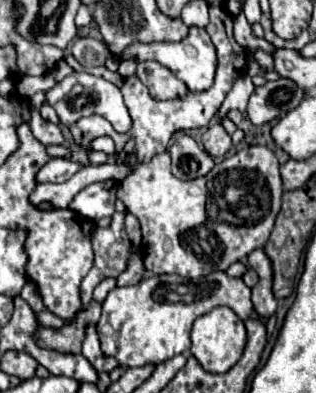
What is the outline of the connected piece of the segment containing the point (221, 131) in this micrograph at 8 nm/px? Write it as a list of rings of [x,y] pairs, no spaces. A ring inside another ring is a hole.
[[[213,122],[207,132],[201,136],[201,142],[205,146],[205,150],[211,156],[225,156],[231,150],[231,136],[225,132],[225,128],[219,122]]]

